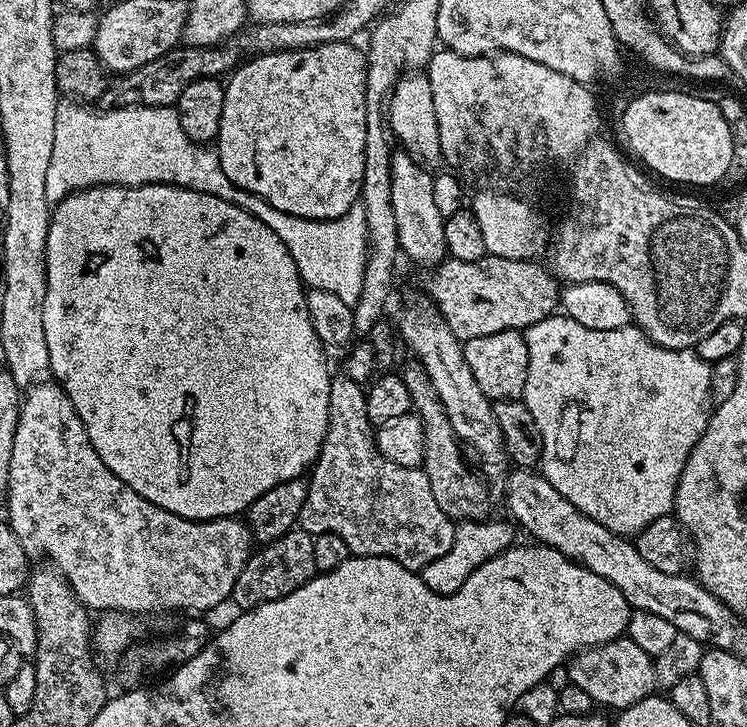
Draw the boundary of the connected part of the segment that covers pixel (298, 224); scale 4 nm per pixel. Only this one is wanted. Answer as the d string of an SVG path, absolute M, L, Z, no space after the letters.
M60 102L56 106L56 117L54 118L54 151L50 154L50 166L46 170L46 198L49 205L55 206L61 204L67 196L71 196L73 192L83 192L85 188L101 188L104 184L122 184L125 188L133 188L139 184L177 184L179 188L193 188L199 192L206 194L214 194L218 198L222 198L226 202L230 202L234 206L238 206L242 210L246 210L250 214L254 214L266 226L270 226L270 230L274 230L274 234L278 234L278 238L282 238L282 242L288 250L290 256L294 258L294 264L298 266L298 274L301 280L309 289L317 288L318 290L330 290L330 294L338 294L338 298L342 298L342 302L350 305L356 305L360 295L362 294L362 280L366 274L366 262L368 261L368 231L366 230L366 210L363 203L357 202L354 206L350 206L350 210L346 210L346 214L342 214L337 220L307 220L306 218L298 218L294 214L286 214L282 210L278 210L274 206L270 206L262 198L258 198L254 194L250 194L246 190L242 190L238 186L234 186L230 182L230 178L226 178L226 174L220 165L220 153L215 147L205 146L196 143L186 134L186 130L182 130L182 122L180 121L180 113L175 107L171 108L110 108L107 110L95 110L91 112L89 105L84 102Z

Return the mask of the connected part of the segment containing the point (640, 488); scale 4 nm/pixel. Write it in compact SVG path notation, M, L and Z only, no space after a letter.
M563 314L547 316L542 322L523 329L526 350L528 351L528 369L526 370L526 390L523 394L523 402L534 414L534 422L538 422L538 430L542 434L542 454L538 465L539 471L566 498L566 502L572 502L594 522L602 522L612 532L625 538L635 537L650 522L669 515L673 511L676 502L676 483L680 480L682 470L688 461L688 455L694 450L694 446L700 441L701 434L708 426L710 408L704 405L704 399L712 388L713 365L709 364L695 351L686 348L663 348L654 343L638 327L629 326L618 330L590 330L582 326L582 322L574 322L574 318Z

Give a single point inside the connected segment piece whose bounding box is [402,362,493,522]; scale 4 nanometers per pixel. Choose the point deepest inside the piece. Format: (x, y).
(462, 495)

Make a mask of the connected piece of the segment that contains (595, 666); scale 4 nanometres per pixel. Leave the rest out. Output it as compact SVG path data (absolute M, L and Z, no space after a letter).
M627 638L612 640L598 648L586 648L575 653L577 656L567 661L567 678L570 684L584 690L593 705L605 704L608 708L623 710L642 702L657 691L656 665L653 657Z

